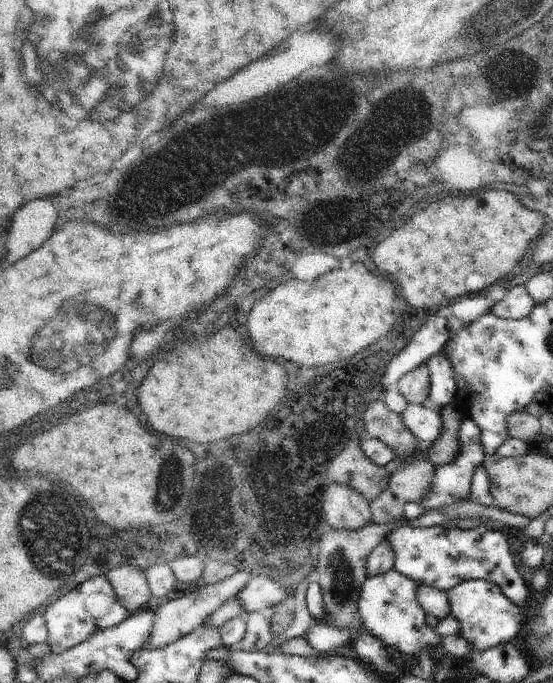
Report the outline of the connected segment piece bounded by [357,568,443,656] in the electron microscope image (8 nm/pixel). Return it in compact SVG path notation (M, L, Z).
M391 568L385 574L371 576L363 582L363 590L361 590L357 608L359 608L359 618L361 618L363 630L371 632L371 636L377 638L379 642L383 642L383 646L397 648L405 654L419 656L419 652L423 648L429 648L429 650L435 652L435 646L443 638L439 638L435 634L435 630L431 630L425 624L427 616L415 600L415 588L417 588L417 582L413 582L411 578L401 576L399 572L395 572Z

